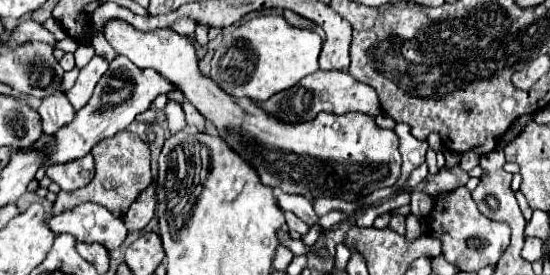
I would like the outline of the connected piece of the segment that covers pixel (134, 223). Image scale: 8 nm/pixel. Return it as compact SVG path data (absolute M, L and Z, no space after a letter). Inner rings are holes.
M149 184L147 190L143 190L135 202L131 204L131 208L127 210L127 214L123 216L123 222L127 226L129 232L135 232L135 230L143 230L153 214L155 214L155 206L157 206L157 198L155 198L155 184Z

